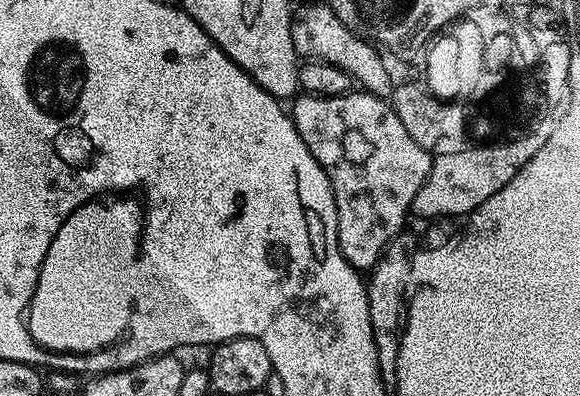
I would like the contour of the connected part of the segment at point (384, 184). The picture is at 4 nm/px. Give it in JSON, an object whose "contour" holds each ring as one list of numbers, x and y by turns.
{"contour":[[350,90,339,96,301,94,292,101,291,115,299,138,303,138,307,150,311,150,329,179,337,211,335,231,345,232,345,236,387,236,394,240,404,229,401,227,405,215,410,215,413,199,427,178,429,166,426,149,420,148,415,138,407,134,392,103,377,96,380,95,369,90]]}

